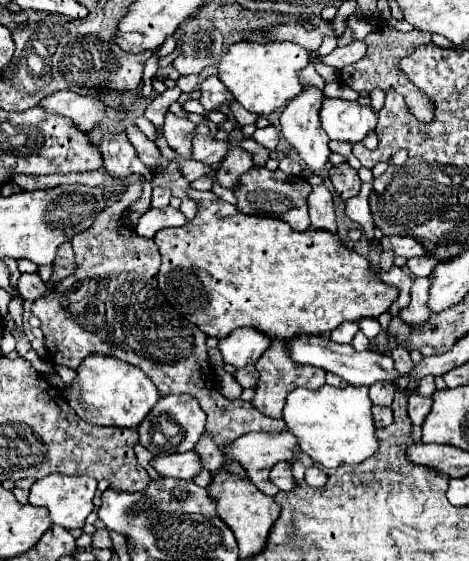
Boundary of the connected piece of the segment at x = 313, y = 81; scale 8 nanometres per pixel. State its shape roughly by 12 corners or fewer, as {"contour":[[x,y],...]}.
{"contour":[[313,63],[299,73],[305,87],[325,89],[325,81],[313,69]]}

